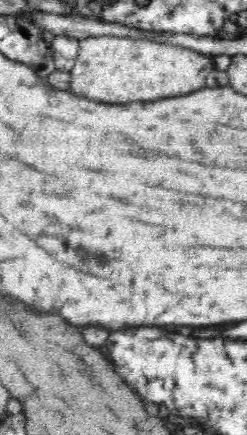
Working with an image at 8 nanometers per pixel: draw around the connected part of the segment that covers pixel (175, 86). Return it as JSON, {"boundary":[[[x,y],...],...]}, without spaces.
{"boundary":[[[98,36],[79,40],[79,52],[70,70],[72,93],[94,101],[130,103],[198,91],[206,87],[206,77],[215,71],[215,63],[210,55],[148,38]]]}

